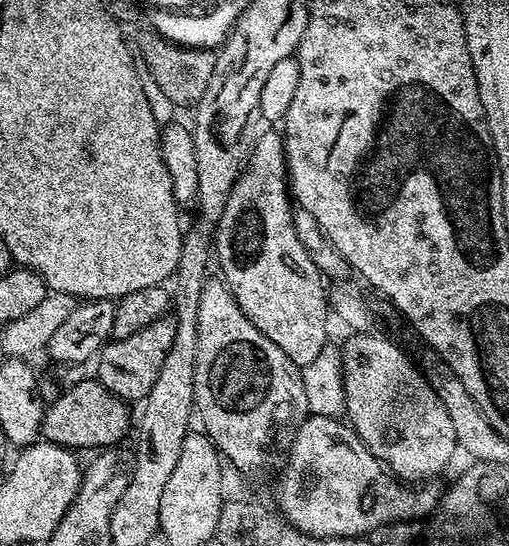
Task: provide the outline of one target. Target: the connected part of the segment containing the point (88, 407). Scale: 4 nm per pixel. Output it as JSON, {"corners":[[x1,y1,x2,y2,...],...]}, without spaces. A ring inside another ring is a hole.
{"corners":[[82,377,74,386,67,388,54,402,45,407,41,438,66,447,74,452,89,450,97,452,102,448,116,446,129,430,129,410,124,398,117,398,96,377]]}

